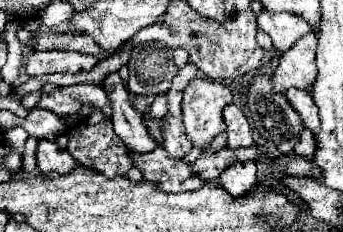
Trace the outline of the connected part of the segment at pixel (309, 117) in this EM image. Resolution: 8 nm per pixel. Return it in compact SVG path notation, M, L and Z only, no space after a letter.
M292 88L292 90L286 90L284 96L288 98L288 102L292 102L292 106L300 112L302 120L304 120L304 126L312 132L316 132L316 128L320 126L320 118L318 118L318 108L310 96L308 90L298 90L298 88Z

